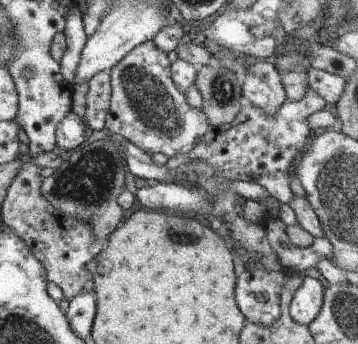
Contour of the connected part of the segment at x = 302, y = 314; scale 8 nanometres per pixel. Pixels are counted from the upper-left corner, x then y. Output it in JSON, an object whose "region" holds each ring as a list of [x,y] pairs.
{"region":[[[315,272],[302,274],[302,278],[301,285],[295,290],[289,304],[289,313],[294,322],[308,327],[323,305],[325,287]]]}

